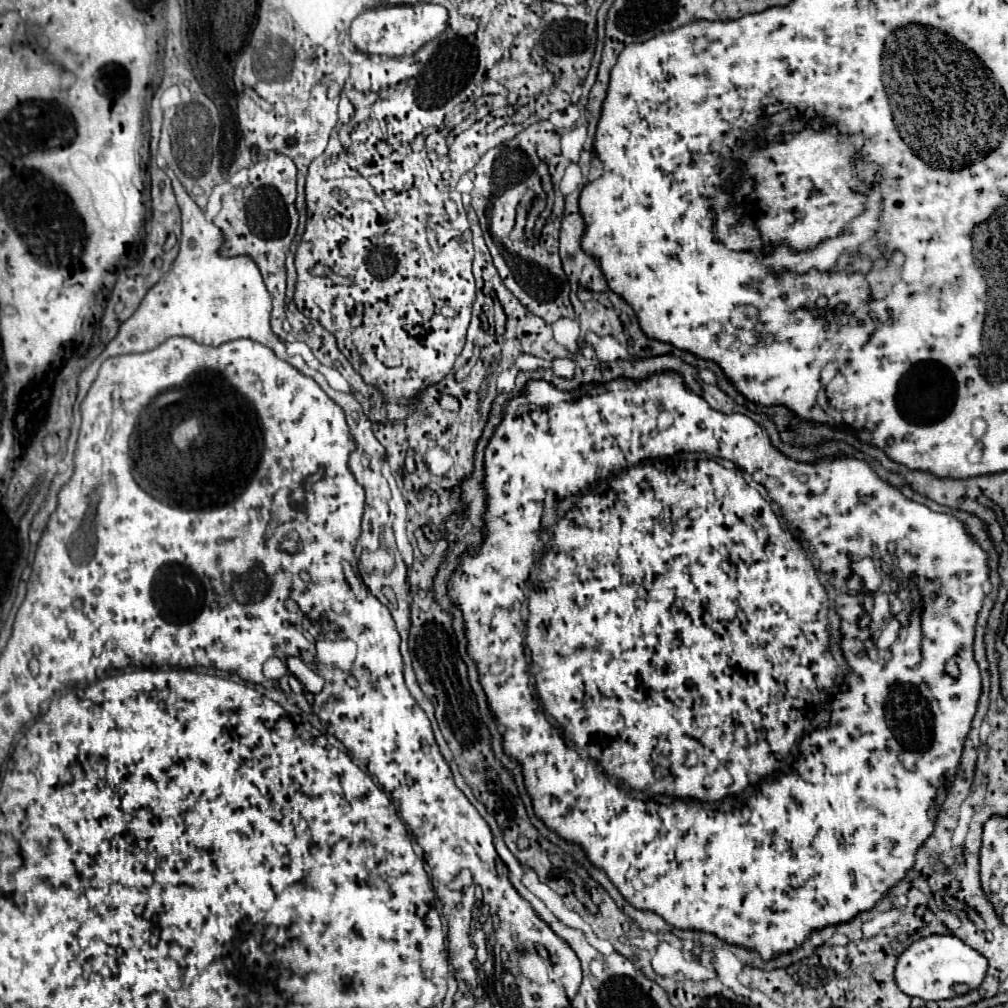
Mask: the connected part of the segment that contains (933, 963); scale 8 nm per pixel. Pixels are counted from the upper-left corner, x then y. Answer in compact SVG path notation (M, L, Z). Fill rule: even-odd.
M933 934L919 938L899 956L895 982L909 996L917 996L923 1000L945 1000L975 990L983 982L985 970L987 960L979 952L963 944L959 938L951 934Z

